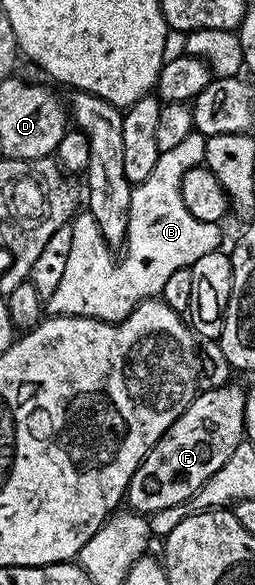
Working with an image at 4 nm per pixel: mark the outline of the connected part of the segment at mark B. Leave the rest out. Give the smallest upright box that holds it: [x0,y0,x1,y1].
[46,131,221,321]

